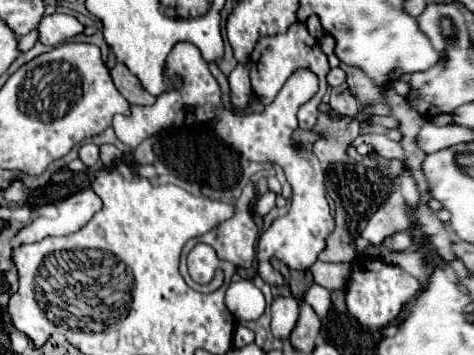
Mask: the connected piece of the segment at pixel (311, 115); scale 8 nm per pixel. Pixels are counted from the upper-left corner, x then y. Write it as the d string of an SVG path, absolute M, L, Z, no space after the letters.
M291 24L287 32L283 34L273 34L273 36L261 36L259 42L255 44L255 50L249 58L249 72L251 72L251 88L255 92L255 96L263 102L263 104L271 104L275 100L275 96L279 94L279 90L283 88L283 84L289 80L289 76L297 70L311 70L313 74L317 74L319 78L319 92L307 100L305 104L299 106L297 118L299 118L299 128L303 130L313 130L317 116L319 116L319 102L327 90L327 82L325 82L325 74L329 72L329 62L327 56L323 54L323 50L319 48L317 40L307 32L305 24Z

